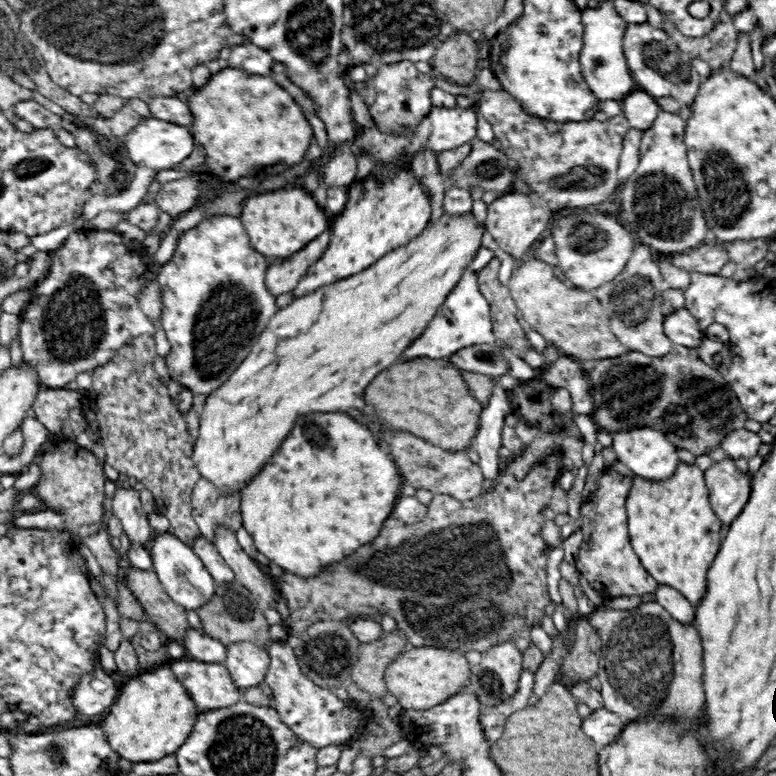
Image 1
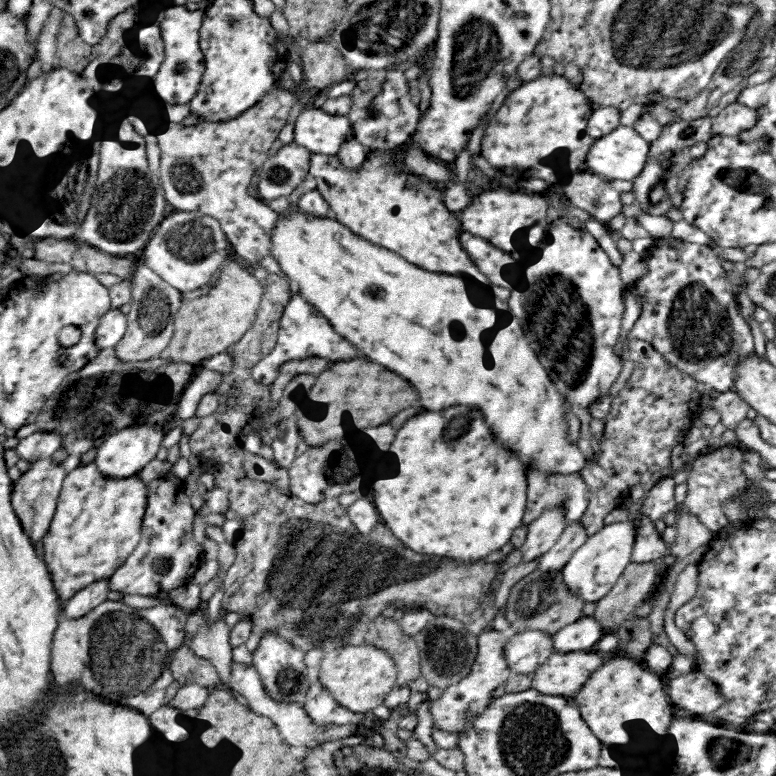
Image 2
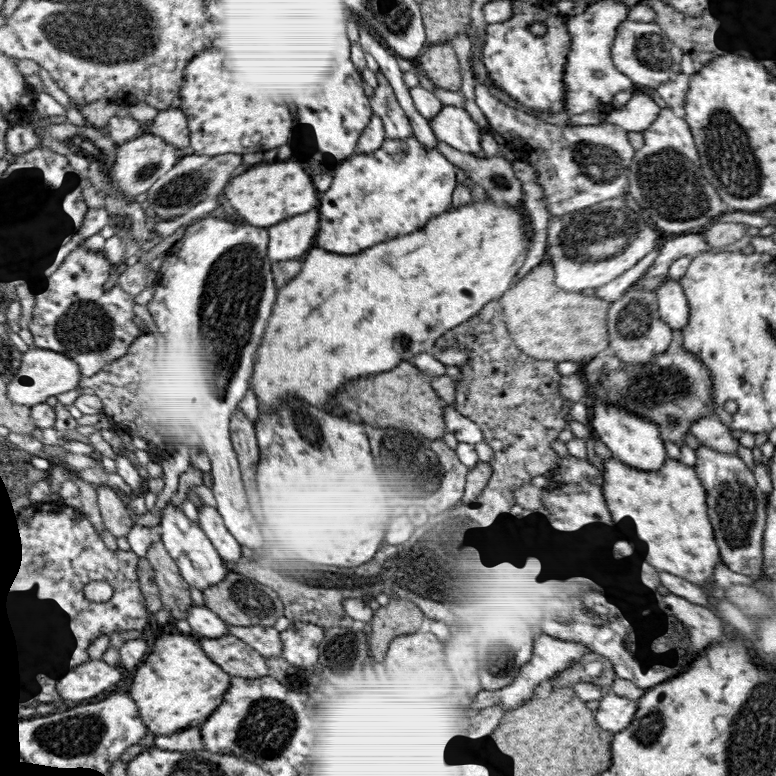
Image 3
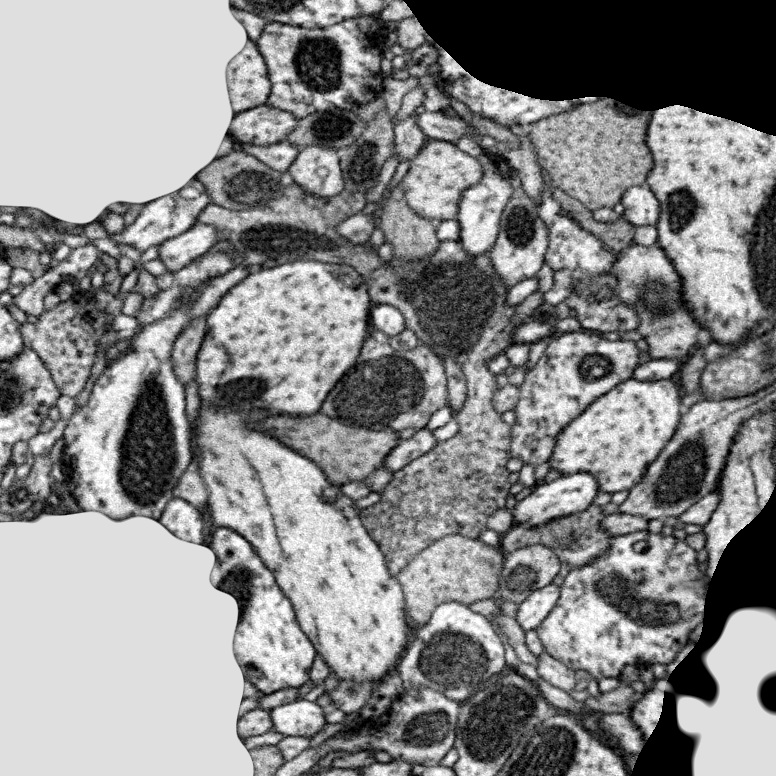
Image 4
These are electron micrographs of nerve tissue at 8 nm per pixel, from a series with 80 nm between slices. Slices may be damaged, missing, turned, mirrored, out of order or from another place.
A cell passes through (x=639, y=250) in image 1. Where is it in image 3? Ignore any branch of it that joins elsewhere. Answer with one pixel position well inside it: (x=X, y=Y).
(x=635, y=337)

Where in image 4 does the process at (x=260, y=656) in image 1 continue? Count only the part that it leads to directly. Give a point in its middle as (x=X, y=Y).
(x=280, y=156)

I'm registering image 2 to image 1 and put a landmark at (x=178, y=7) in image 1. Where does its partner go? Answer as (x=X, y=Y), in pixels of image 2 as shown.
(x=594, y=16)

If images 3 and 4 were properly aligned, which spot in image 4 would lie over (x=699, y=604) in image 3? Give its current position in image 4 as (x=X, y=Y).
(x=682, y=353)

